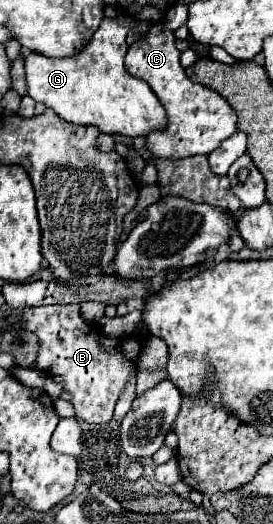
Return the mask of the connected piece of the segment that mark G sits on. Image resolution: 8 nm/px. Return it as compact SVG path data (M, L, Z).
M104 16L98 30L92 34L90 42L82 46L82 52L76 52L68 58L50 58L38 52L28 52L24 56L24 72L26 72L26 84L28 84L28 96L32 96L36 102L46 104L46 108L52 108L60 118L74 124L94 124L106 134L124 134L124 136L146 136L150 130L160 130L166 124L166 112L152 88L140 80L130 76L124 70L124 56L128 50L126 34L130 30L132 18L108 18Z

